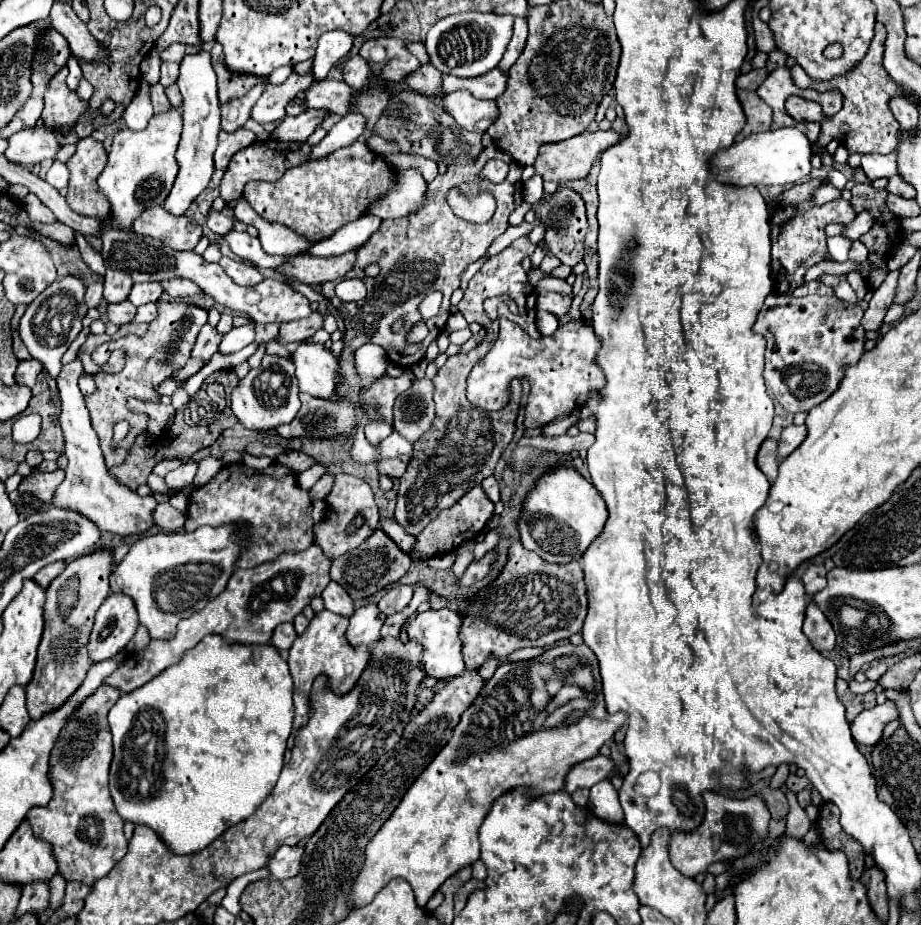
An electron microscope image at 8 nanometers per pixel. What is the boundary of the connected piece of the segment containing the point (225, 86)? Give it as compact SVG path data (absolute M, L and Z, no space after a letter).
M215 43L215 73L217 73L217 85L219 85L219 101L229 101L233 97L241 97L253 89L261 77L249 77L249 75L237 75L231 73L223 63L223 49L219 43Z

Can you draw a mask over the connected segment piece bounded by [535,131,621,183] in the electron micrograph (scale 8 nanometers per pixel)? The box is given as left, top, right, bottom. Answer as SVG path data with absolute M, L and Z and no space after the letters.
M585 131L579 133L577 137L571 137L569 141L561 141L557 145L541 145L537 161L535 161L535 171L545 179L545 181L555 181L555 183L565 183L565 181L573 181L573 179L583 179L587 177L595 157L605 151L607 147L615 145L619 141L619 133L615 131Z

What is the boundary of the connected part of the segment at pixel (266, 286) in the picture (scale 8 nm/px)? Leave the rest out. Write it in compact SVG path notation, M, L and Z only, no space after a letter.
M107 229L105 235L101 237L101 241L103 241L101 255L105 259L105 267L113 269L113 271L123 271L135 283L165 281L165 279L173 279L173 277L191 279L207 295L211 295L221 307L231 309L233 313L245 315L251 321L263 323L263 325L267 325L267 323L279 323L281 325L281 323L289 323L289 321L295 321L301 317L309 317L309 313L313 313L309 299L305 295L293 291L283 281L265 279L253 287L237 285L229 275L225 275L225 271L221 269L219 263L207 263L195 251L175 251L175 249L163 245L161 241L153 239L153 237L145 237L145 235L139 235L133 231L131 233L115 231L115 229Z

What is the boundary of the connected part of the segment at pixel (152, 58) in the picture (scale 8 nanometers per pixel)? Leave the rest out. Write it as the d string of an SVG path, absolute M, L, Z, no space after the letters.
M152 49L147 57L140 63L140 75L150 84L154 85L160 80L161 58L156 49Z

